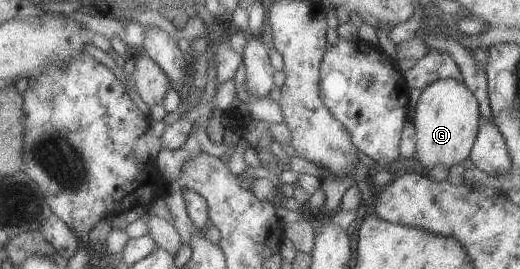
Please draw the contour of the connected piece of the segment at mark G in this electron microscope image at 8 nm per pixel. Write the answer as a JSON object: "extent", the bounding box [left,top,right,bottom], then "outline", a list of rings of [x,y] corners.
{"extent":[413,78,481,172],"outline":[[[441,78],[425,86],[413,111],[417,137],[414,157],[424,167],[424,172],[435,165],[449,169],[452,165],[463,163],[472,152],[481,116],[476,95],[463,81]]]}

